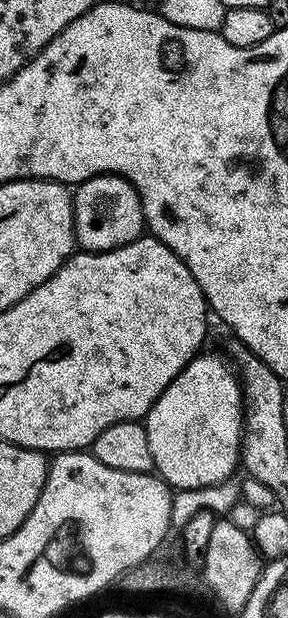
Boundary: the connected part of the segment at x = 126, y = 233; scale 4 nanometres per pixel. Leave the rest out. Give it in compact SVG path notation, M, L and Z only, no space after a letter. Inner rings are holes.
M96 175L93 179L79 184L72 195L72 220L76 226L76 242L85 251L109 251L115 247L133 243L146 231L140 195L121 175Z

